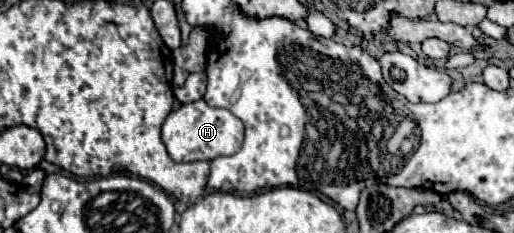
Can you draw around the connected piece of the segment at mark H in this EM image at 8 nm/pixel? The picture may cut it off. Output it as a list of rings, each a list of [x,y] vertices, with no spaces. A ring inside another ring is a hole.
[[[204,100],[190,102],[170,112],[162,126],[162,142],[174,162],[214,160],[216,156],[232,156],[244,140],[244,122],[224,108],[212,108]]]

